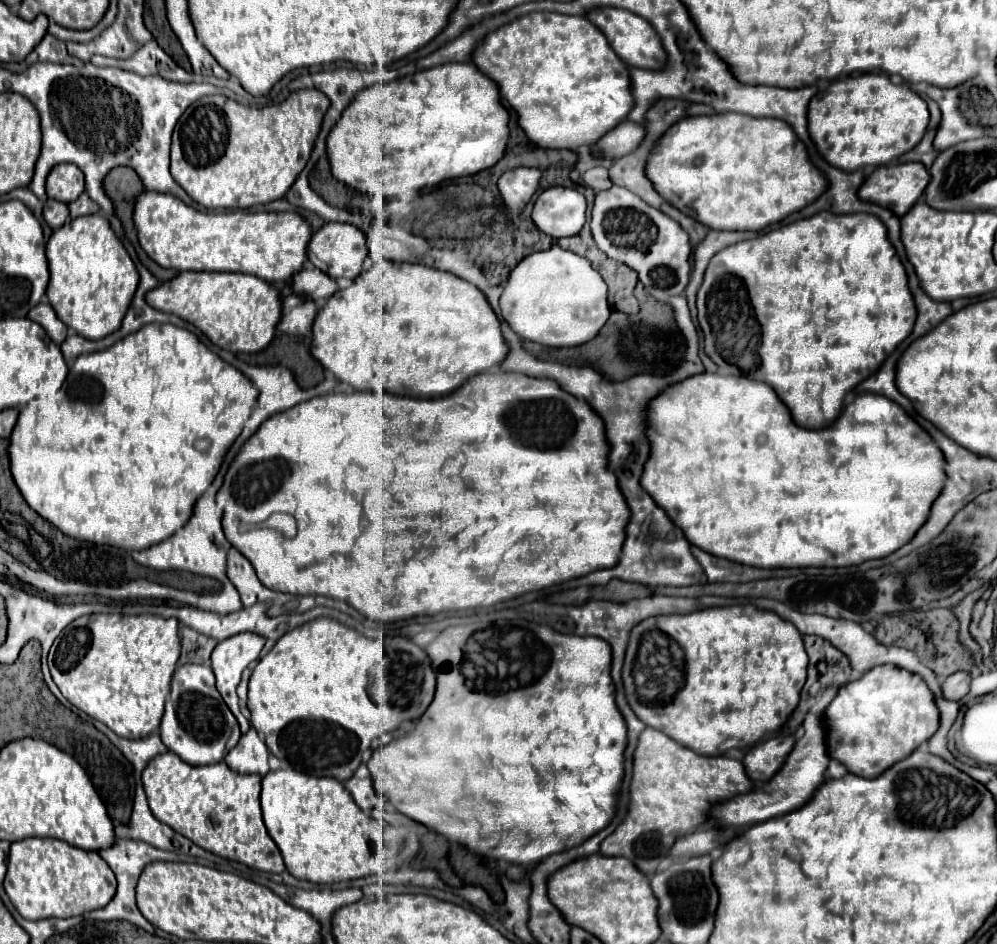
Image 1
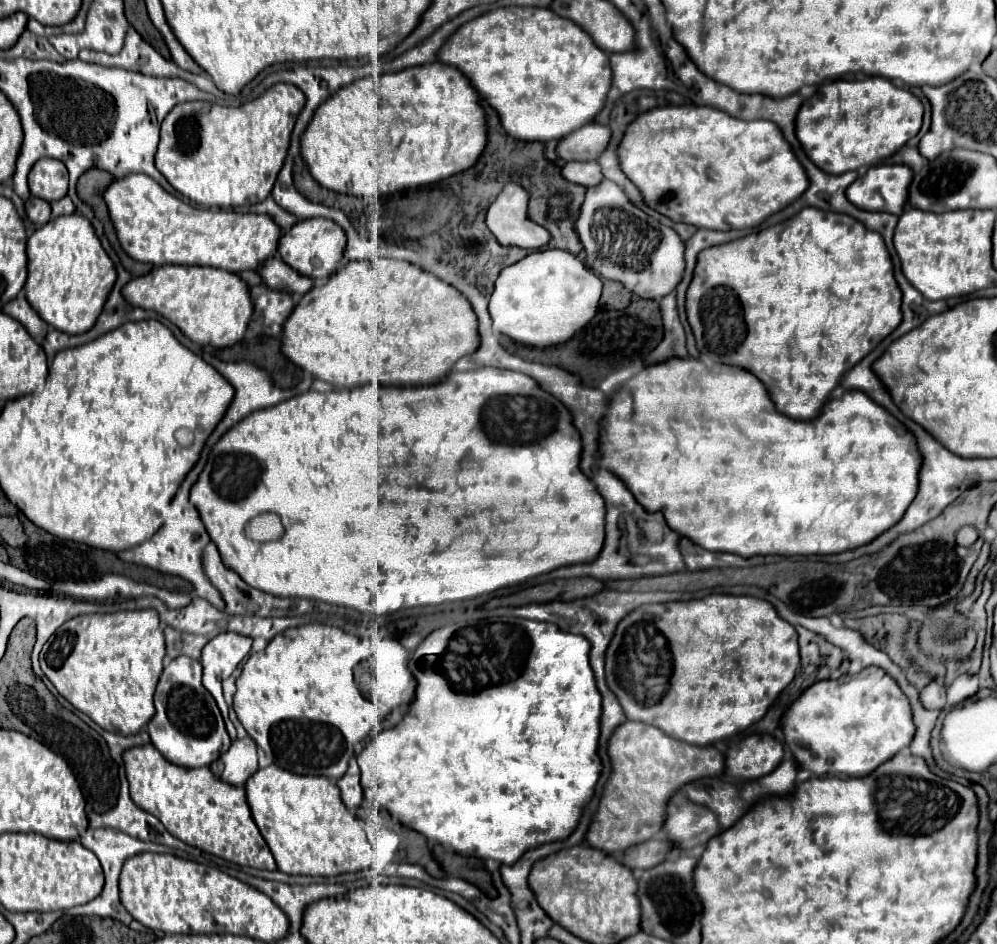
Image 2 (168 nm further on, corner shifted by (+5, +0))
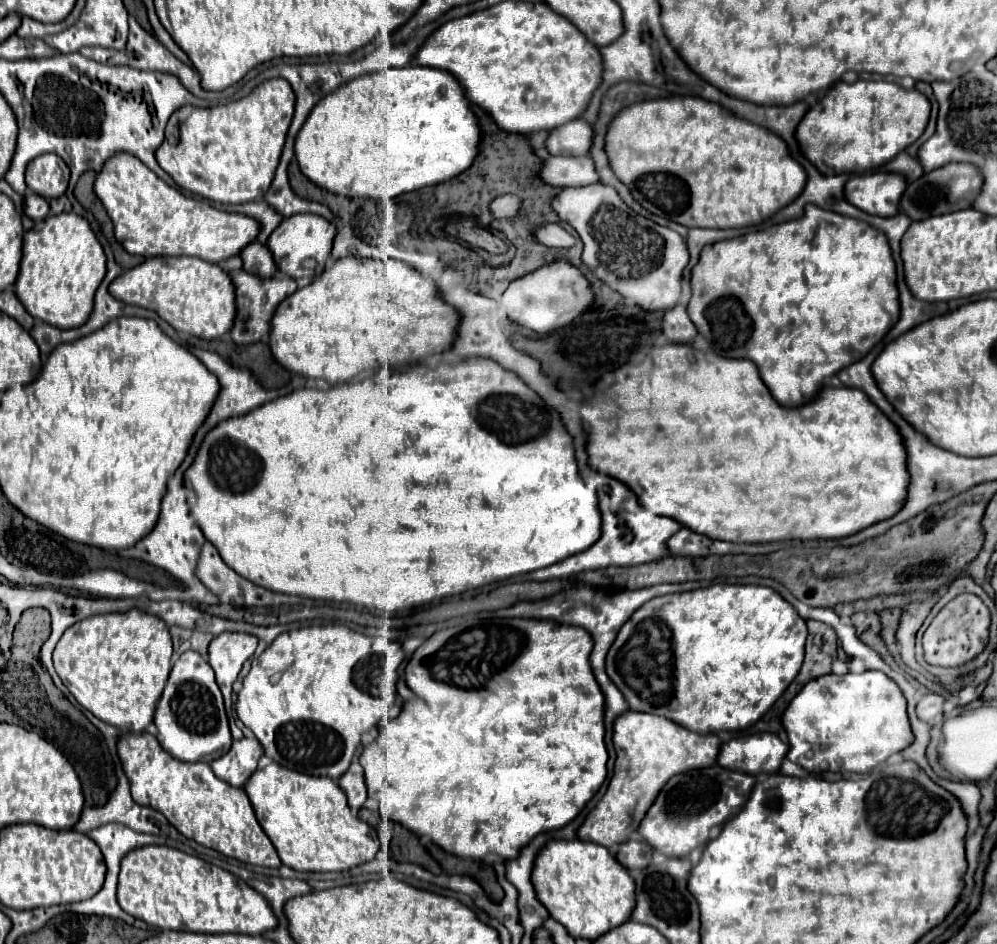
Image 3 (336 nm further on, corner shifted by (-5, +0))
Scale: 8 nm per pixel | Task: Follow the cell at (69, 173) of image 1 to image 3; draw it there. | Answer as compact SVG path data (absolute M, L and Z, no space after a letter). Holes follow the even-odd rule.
M55 153L39 155L27 165L25 183L31 191L45 199L59 197L67 191L69 167Z

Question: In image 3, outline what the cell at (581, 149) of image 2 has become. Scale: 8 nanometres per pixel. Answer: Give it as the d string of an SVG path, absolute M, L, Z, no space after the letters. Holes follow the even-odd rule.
M575 119L575 123L565 123L559 131L549 133L547 149L551 155L587 155L591 137L591 125L583 119Z

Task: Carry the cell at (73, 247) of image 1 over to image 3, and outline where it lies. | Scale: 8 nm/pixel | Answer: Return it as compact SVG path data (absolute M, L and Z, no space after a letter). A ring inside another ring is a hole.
M75 213L49 215L23 235L23 257L19 279L15 279L15 295L31 317L63 329L83 325L103 277L105 253L83 217Z

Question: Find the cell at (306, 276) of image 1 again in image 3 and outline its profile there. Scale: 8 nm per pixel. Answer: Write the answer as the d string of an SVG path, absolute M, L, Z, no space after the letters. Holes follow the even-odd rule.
M259 241L249 243L245 251L241 251L241 259L243 259L243 269L251 275L271 277L275 273L275 261L271 261L271 253Z

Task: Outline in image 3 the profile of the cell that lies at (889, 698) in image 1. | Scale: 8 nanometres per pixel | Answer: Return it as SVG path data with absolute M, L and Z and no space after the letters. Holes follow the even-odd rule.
M865 671L865 673L859 673L859 675L847 673L847 675L843 675L843 677L829 673L829 675L823 675L823 677L815 679L815 681L809 681L809 683L793 697L793 701L789 703L789 707L787 707L785 713L783 713L783 719L781 719L781 721L783 721L783 727L785 727L785 731L787 731L789 745L791 745L791 747L789 747L789 753L787 753L787 759L791 759L793 763L801 765L805 771L809 771L809 773L813 773L813 775L823 775L825 771L859 771L859 773L863 773L863 771L869 771L869 769L881 765L881 763L887 761L893 753L903 751L903 749L907 749L907 747L913 743L913 731L911 731L911 727L909 727L907 701L905 701L905 697L903 697L903 691L899 689L899 685L897 685L893 679L889 679L889 677L883 675L881 671Z

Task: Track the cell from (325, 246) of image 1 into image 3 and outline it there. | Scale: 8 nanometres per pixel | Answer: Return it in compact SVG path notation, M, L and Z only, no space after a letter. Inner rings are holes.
M299 213L299 215L285 217L277 225L277 229L267 239L267 247L281 273L285 273L293 279L299 279L299 277L313 279L319 273L323 273L323 269L325 269L325 263L331 255L333 237L335 237L335 227L327 219L323 219L319 215L311 215L311 213L303 213L303 215Z

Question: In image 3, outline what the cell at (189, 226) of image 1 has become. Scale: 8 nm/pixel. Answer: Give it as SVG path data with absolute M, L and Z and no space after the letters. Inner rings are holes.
M127 153L107 159L93 181L93 191L111 217L115 239L131 255L191 255L217 263L231 255L239 255L259 233L259 223L255 219L213 209L203 199L183 195Z

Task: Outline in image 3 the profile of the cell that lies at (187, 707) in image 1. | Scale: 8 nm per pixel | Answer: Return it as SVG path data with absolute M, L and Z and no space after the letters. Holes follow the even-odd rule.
M185 651L173 665L165 691L157 703L155 719L159 743L179 761L213 761L225 755L233 743L223 695L207 659L195 651Z

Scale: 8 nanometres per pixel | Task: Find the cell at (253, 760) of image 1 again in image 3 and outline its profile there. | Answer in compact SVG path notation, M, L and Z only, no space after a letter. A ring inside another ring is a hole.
M255 737L239 739L233 741L231 749L223 757L211 761L211 769L219 779L227 781L229 785L243 787L251 773L257 769L257 761L261 755L263 755L261 743Z

